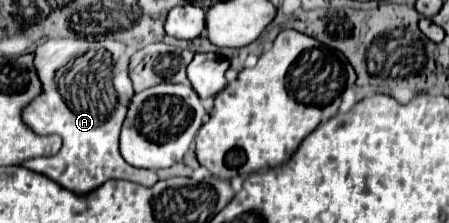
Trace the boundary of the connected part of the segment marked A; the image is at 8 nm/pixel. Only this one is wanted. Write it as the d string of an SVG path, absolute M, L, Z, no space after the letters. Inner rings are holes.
M47 39L35 49L35 67L37 67L37 77L41 79L41 95L21 111L23 123L33 129L37 135L49 135L57 133L63 139L63 147L55 157L39 157L39 159L29 159L21 163L23 167L47 175L49 179L57 181L61 187L85 195L101 187L109 179L127 179L139 185L155 185L157 173L149 169L137 169L125 163L125 159L119 153L119 131L129 107L131 97L135 95L127 65L129 65L129 53L127 47L119 41L111 39L99 39L99 41L75 41L75 39ZM105 73L111 73L111 79L105 81Z

